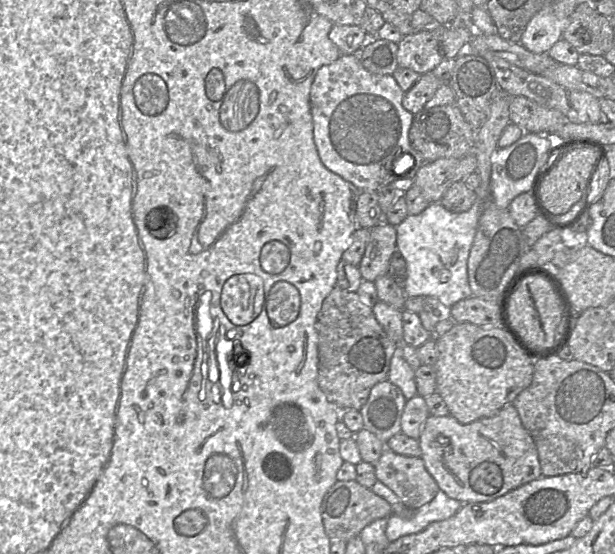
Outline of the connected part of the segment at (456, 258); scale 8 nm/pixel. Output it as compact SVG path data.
M479 197L469 210L461 213L447 210L440 202L431 203L421 213L408 215L396 226L396 249L401 253L407 265L404 283L404 292L407 297L433 297L451 308L458 301L472 296L467 262L482 210L483 202Z

